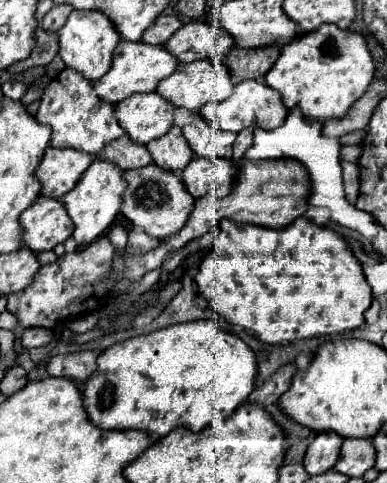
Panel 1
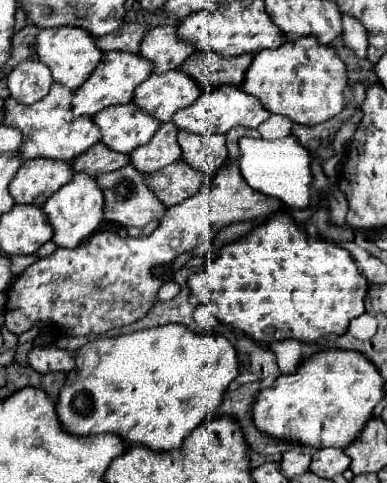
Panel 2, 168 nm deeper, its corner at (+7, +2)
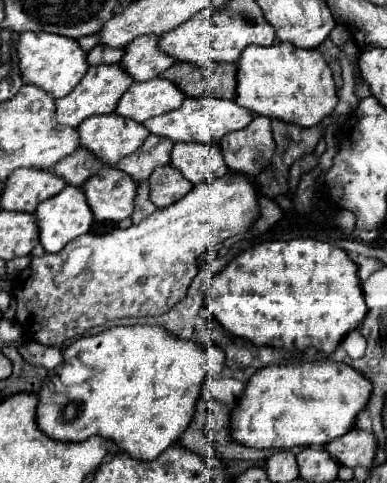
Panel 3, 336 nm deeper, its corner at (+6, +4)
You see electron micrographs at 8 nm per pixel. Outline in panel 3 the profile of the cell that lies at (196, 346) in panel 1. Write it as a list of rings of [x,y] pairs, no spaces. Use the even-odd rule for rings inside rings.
[[[160,326],[110,328],[96,336],[76,340],[68,350],[68,356],[78,356],[86,366],[94,366],[92,374],[100,372],[102,376],[90,376],[78,386],[62,386],[54,390],[42,388],[38,404],[38,426],[46,430],[46,436],[62,442],[82,442],[90,436],[110,438],[112,442],[118,442],[120,450],[140,460],[158,458],[158,454],[178,440],[178,434],[186,430],[196,414],[196,402],[202,396],[206,378],[218,376],[226,364],[226,354],[222,348],[204,348],[200,342],[182,340],[162,330]]]

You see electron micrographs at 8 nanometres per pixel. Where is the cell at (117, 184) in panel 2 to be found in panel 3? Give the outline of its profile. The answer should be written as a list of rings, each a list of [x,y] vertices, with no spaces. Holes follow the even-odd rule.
[[[102,168],[86,184],[82,184],[82,190],[88,198],[94,218],[100,222],[120,222],[130,218],[134,212],[138,184],[118,168]]]

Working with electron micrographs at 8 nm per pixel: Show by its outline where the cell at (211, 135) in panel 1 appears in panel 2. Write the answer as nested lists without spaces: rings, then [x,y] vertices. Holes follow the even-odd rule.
[[[179,132],[177,134],[179,146],[183,150],[183,160],[203,172],[207,180],[217,174],[217,170],[225,164],[227,160],[227,148],[225,148],[225,136],[223,134],[189,134],[189,132]]]

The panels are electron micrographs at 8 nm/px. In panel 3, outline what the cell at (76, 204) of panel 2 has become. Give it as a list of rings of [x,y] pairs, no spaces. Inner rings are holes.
[[[66,186],[60,194],[38,204],[34,214],[38,220],[38,228],[40,228],[40,244],[46,252],[52,252],[52,254],[60,252],[70,240],[86,234],[94,222],[94,214],[90,210],[90,204],[88,204],[82,188],[76,188],[76,186]]]

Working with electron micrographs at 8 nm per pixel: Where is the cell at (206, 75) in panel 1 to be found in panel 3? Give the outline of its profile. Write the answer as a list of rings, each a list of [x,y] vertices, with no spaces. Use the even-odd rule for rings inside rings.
[[[152,78],[146,82],[134,82],[120,98],[116,114],[134,118],[136,122],[146,122],[154,116],[176,110],[182,102],[182,92],[178,92],[174,82],[166,78]]]

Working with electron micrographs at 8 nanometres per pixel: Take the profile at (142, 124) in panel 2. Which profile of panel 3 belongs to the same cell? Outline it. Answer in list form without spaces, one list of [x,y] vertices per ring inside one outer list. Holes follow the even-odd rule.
[[[116,112],[88,118],[78,126],[78,132],[80,144],[108,166],[114,166],[120,158],[136,152],[150,134],[144,124]]]

